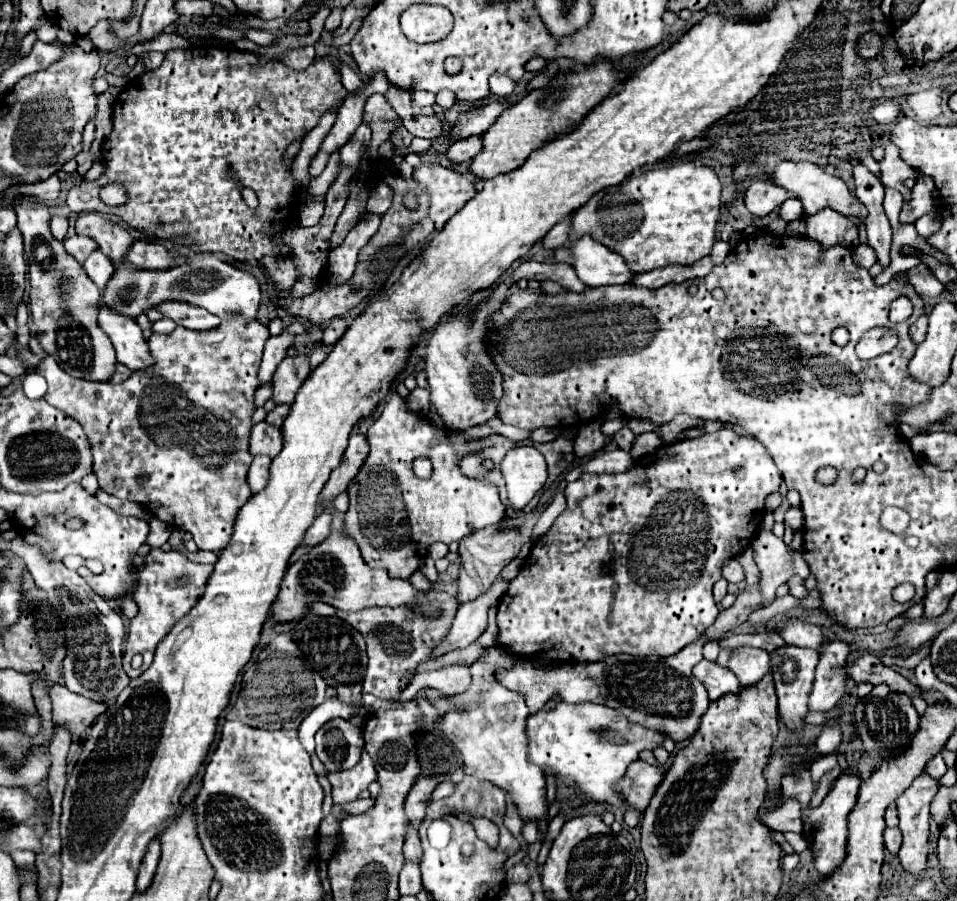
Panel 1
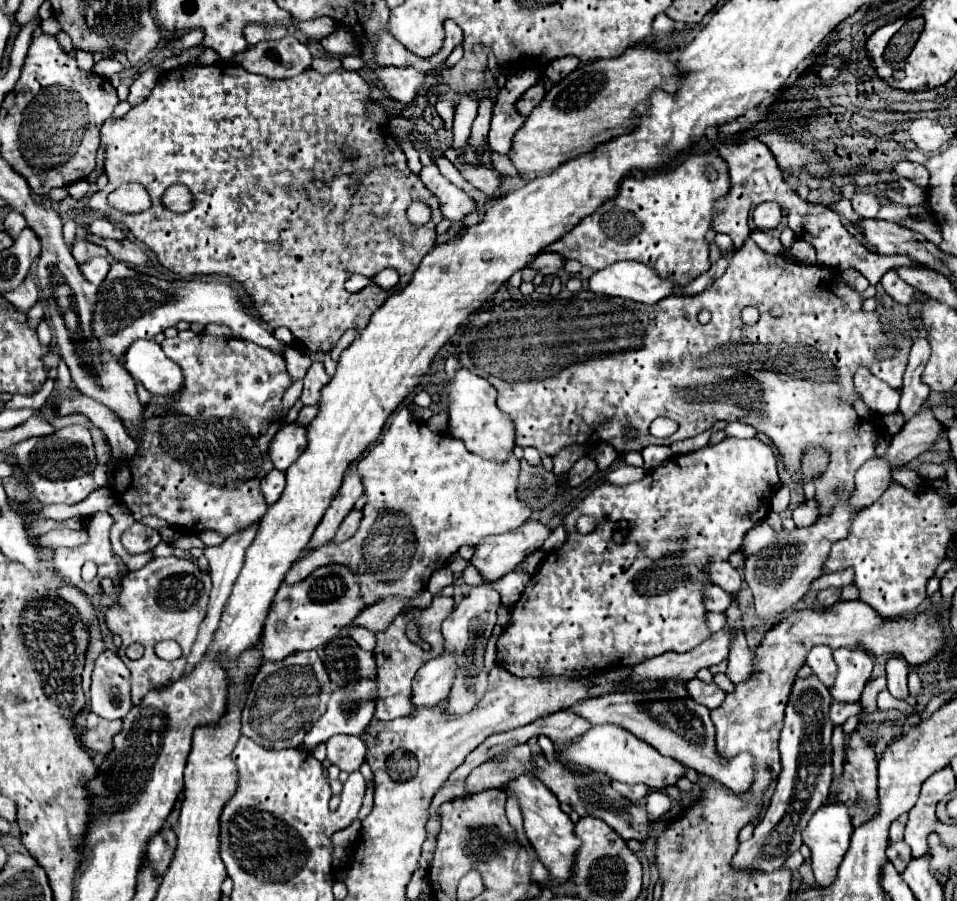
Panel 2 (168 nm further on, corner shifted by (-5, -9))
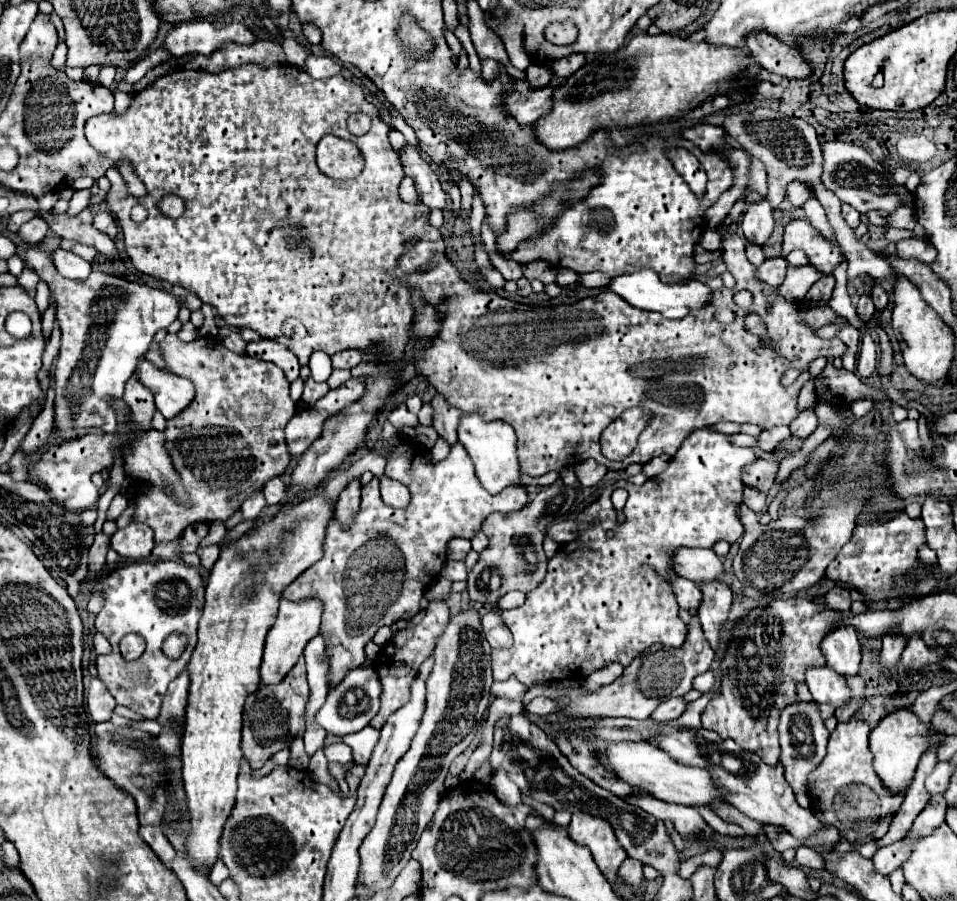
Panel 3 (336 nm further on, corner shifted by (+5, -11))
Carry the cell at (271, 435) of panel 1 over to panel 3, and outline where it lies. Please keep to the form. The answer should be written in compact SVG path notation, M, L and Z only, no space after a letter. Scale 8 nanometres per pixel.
M304 409L290 419L290 423L286 425L286 441L294 457L300 457L310 447L314 437L322 435L322 427L328 417L330 415L326 411Z

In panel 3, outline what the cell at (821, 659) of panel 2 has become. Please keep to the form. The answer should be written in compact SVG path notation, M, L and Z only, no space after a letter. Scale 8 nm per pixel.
M810 667L806 671L806 685L816 703L830 703L834 709L848 705L852 699L846 679L830 667Z

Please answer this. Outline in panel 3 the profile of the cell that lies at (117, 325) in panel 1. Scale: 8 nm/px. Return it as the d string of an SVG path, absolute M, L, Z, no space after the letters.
M140 359L138 375L140 381L154 391L156 407L166 419L180 415L194 399L194 385L190 383L190 379L178 377L168 371L160 371L146 359Z

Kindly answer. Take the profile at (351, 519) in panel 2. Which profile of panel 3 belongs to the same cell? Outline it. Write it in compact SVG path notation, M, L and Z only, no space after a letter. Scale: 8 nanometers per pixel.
M354 477L352 481L348 481L348 485L338 497L334 519L338 519L342 525L348 525L356 517L358 507L360 507L360 477Z

